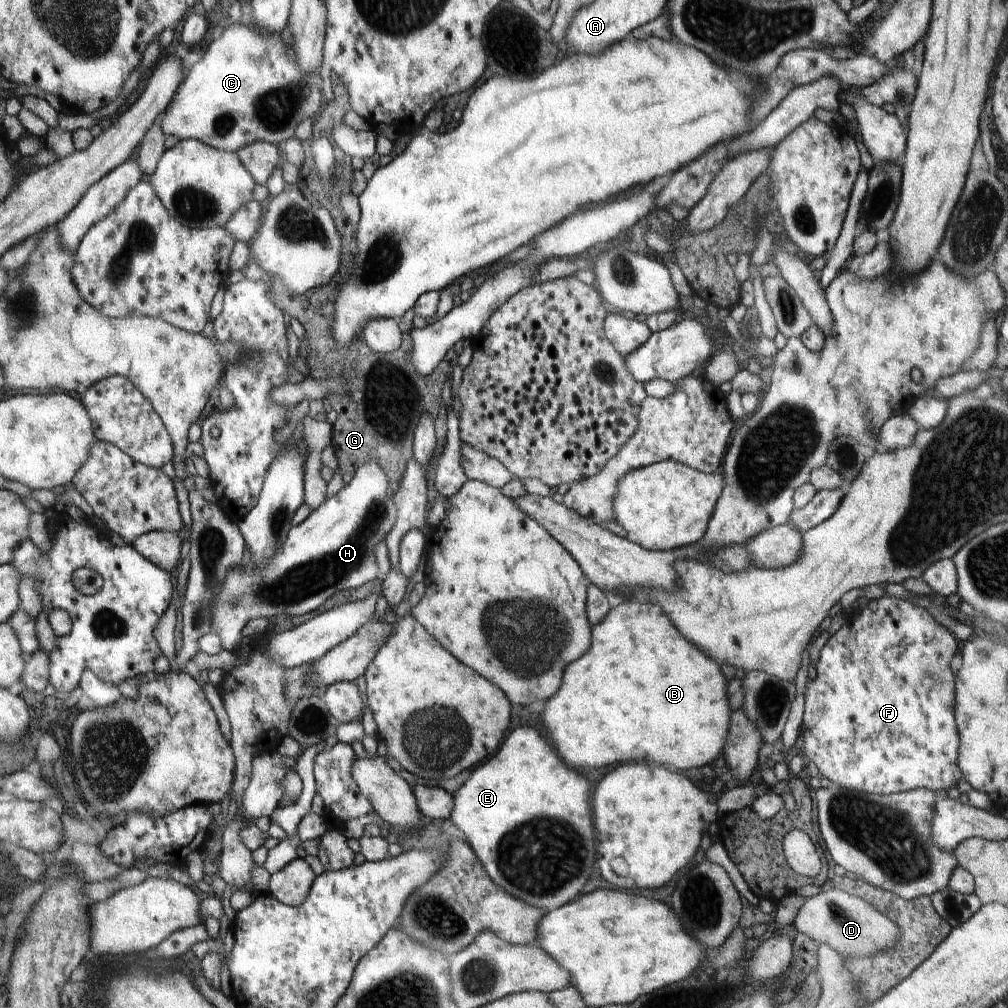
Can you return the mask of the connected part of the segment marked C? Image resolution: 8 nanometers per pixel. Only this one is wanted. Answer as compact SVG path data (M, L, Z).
M246 19L223 30L222 36L214 40L202 60L186 72L178 86L174 99L162 114L162 134L176 136L182 140L198 140L210 148L236 152L252 142L268 142L277 146L282 141L295 138L295 130L304 118L313 120L327 104L322 96L320 76L317 72L306 74L298 68L294 50L282 42L276 34L260 32Z

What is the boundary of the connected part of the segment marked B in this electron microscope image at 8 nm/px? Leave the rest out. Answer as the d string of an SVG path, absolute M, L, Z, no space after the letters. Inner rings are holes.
M622 600L614 602L606 618L591 628L590 648L578 660L566 664L562 684L558 692L546 700L540 716L550 730L551 744L558 758L569 767L602 768L616 762L652 760L687 774L687 770L700 769L722 758L730 704L720 666L692 646L658 604Z

